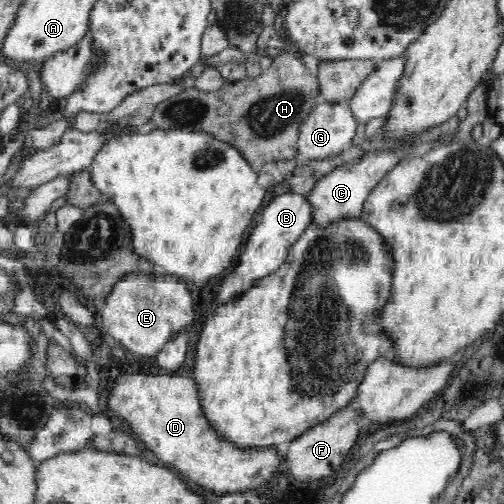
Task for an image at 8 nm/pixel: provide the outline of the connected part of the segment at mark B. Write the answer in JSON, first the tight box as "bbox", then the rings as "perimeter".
{"bbox":[214,192,315,304],"perimeter":[[[286,192],[276,196],[262,212],[260,224],[250,234],[248,242],[243,247],[239,262],[234,270],[222,280],[214,299],[214,304],[230,302],[232,298],[248,290],[256,279],[275,271],[288,256],[289,249],[294,242],[309,228],[315,215],[315,206],[311,204],[309,196],[298,192]]]}

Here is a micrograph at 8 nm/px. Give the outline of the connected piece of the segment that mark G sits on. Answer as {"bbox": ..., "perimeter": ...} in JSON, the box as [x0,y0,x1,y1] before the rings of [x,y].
{"bbox":[298,100,358,160],"perimeter":[[[324,100],[318,104],[310,116],[300,124],[300,138],[298,138],[298,150],[308,156],[309,159],[328,160],[335,154],[350,146],[350,142],[356,136],[358,130],[358,119],[350,107],[350,100],[332,102]]]}

